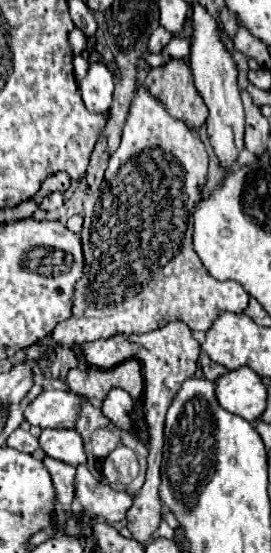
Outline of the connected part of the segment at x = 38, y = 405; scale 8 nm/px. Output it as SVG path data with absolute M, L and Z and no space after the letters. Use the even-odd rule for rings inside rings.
M43 390L23 410L25 422L39 428L73 428L73 420L77 420L77 400L81 398L73 392Z

